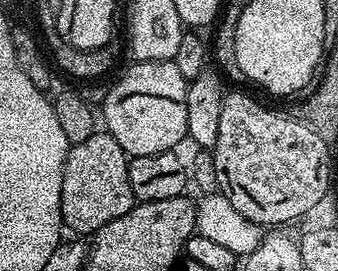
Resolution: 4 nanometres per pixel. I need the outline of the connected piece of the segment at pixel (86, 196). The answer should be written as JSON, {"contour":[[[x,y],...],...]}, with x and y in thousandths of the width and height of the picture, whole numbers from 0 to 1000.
{"contour":[[[317,491],[269,498],[254,506],[254,520],[204,539],[195,609],[183,638],[183,801],[198,849],[269,875],[290,845],[302,845],[302,830],[385,786],[385,771],[402,760],[405,742],[385,697],[382,583],[385,576],[361,550],[361,535],[349,535],[349,520],[337,520],[337,506]]]}

